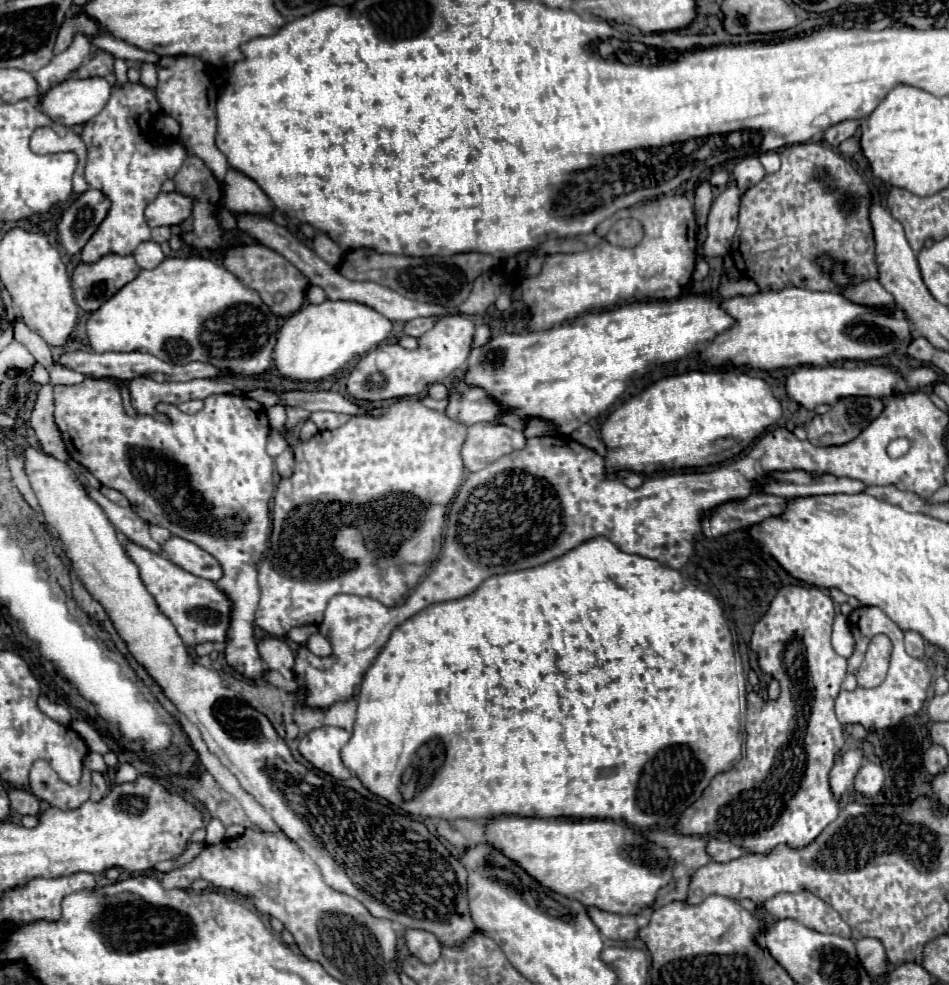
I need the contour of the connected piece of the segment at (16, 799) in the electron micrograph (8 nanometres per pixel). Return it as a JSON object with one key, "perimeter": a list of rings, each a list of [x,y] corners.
{"perimeter":[[[12,788],[8,792],[8,796],[10,796],[10,804],[12,804],[14,812],[18,812],[22,816],[38,816],[40,814],[40,800],[32,792]]]}

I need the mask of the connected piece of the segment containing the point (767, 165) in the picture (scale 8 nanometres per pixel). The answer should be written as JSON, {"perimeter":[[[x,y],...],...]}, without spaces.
{"perimeter":[[[762,152],[758,158],[760,158],[766,174],[774,174],[780,168],[780,158],[776,152]]]}

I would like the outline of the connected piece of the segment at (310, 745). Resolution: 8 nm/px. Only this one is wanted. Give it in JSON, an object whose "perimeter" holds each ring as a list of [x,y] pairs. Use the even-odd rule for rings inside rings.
{"perimeter":[[[322,726],[306,734],[300,740],[298,750],[320,772],[330,774],[336,780],[346,780],[350,778],[350,770],[342,764],[340,750],[348,740],[350,734],[346,730],[334,726]]]}

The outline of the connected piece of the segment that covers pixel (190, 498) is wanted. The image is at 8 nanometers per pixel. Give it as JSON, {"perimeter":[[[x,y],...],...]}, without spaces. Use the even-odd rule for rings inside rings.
{"perimeter":[[[86,378],[74,386],[54,386],[54,404],[54,422],[68,454],[76,462],[86,466],[102,486],[122,492],[144,522],[168,528],[172,536],[194,542],[220,562],[224,576],[216,584],[224,588],[236,604],[226,644],[226,662],[248,678],[260,678],[264,666],[254,642],[254,612],[260,598],[256,568],[270,536],[268,500],[274,492],[274,458],[266,452],[270,434],[266,408],[248,396],[222,394],[208,396],[204,408],[196,414],[186,414],[174,404],[158,404],[156,410],[166,414],[168,422],[160,422],[152,416],[132,418],[124,412],[118,386],[110,380],[96,378]]]}

